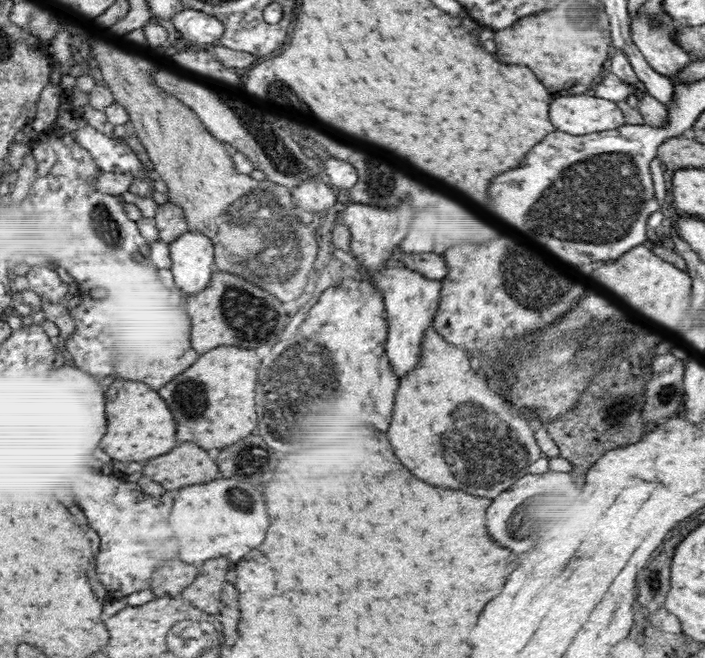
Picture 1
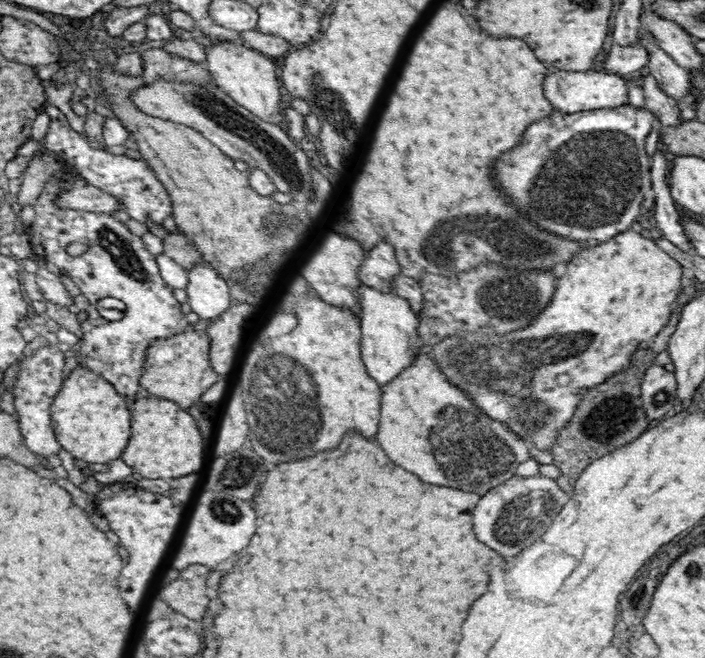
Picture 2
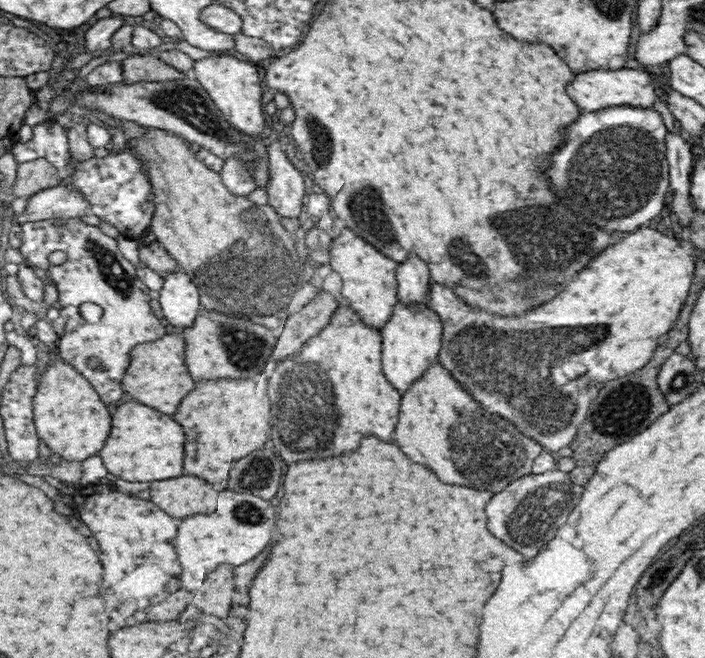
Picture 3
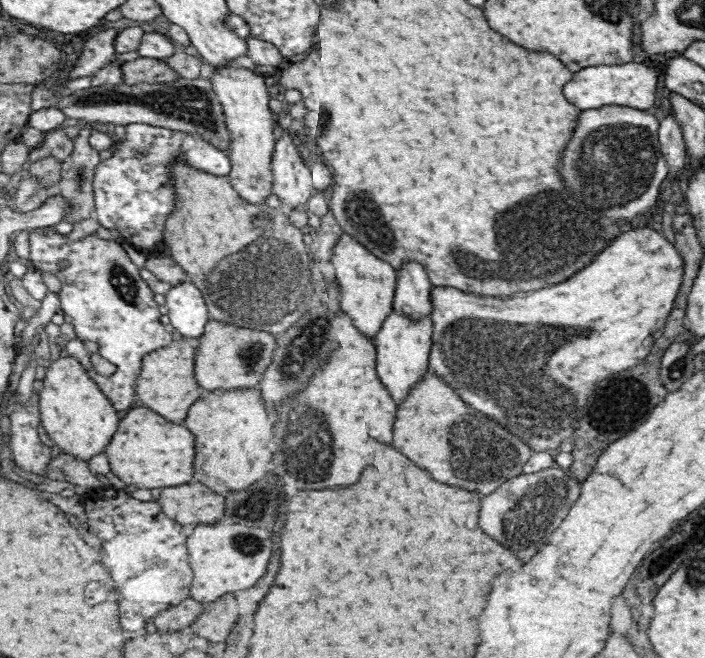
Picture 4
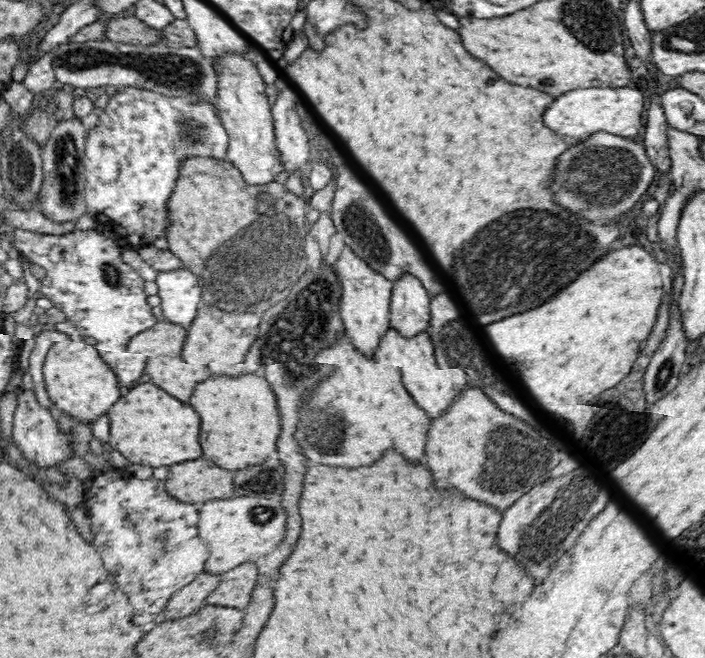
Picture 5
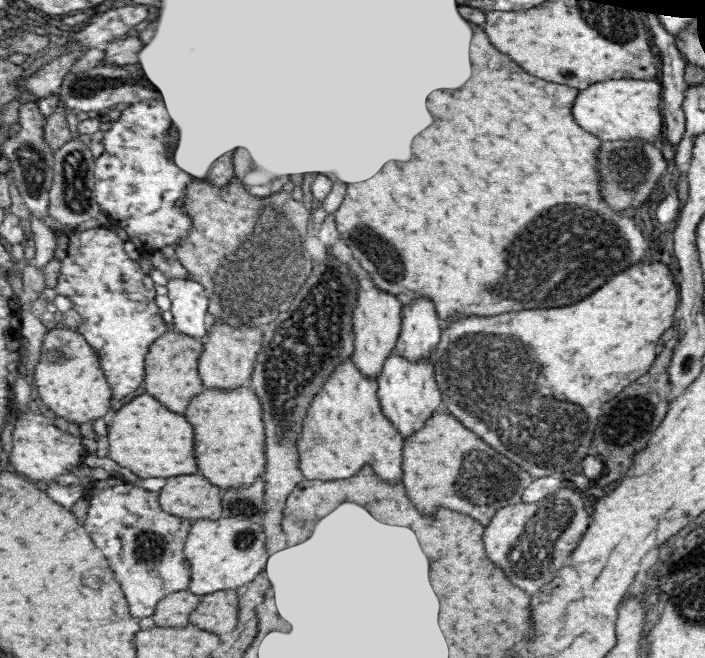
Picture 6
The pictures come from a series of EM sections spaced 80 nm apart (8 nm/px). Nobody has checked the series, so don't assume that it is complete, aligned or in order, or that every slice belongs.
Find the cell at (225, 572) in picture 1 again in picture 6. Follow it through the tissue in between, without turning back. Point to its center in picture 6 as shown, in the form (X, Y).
(219, 612)

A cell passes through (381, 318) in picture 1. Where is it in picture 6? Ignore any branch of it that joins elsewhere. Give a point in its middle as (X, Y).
(345, 428)

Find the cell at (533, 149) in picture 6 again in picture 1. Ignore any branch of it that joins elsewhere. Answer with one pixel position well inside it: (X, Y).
(395, 125)

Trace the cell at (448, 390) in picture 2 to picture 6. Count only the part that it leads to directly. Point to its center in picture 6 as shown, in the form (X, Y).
(445, 466)

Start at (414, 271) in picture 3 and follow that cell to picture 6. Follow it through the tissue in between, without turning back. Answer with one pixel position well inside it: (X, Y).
(420, 329)

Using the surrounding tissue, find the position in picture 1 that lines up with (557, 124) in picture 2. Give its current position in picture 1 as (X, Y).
(565, 147)

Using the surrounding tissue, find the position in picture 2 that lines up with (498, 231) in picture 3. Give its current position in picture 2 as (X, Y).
(478, 235)

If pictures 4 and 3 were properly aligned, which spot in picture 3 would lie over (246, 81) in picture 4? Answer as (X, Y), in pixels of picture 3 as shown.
(240, 77)

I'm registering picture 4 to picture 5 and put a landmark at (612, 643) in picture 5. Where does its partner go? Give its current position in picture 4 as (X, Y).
(600, 643)

